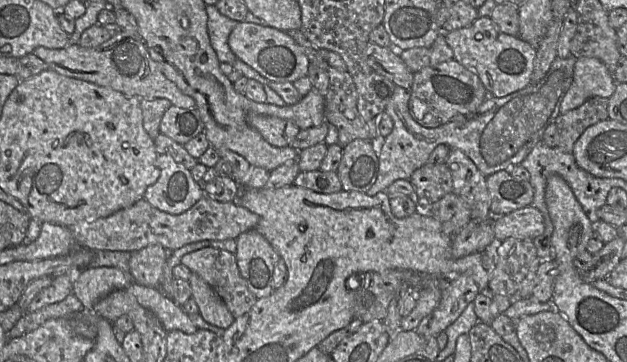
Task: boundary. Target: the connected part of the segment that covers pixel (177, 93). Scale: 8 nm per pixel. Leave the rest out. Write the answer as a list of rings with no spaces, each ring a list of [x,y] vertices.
[[[125,30],[112,35],[109,40],[96,47],[82,47],[79,44],[59,49],[37,47],[32,53],[46,63],[48,69],[61,75],[111,88],[139,99],[165,98],[177,107],[196,108],[195,100],[183,93],[162,73],[157,63],[150,57],[143,41],[137,35],[131,35]]]

